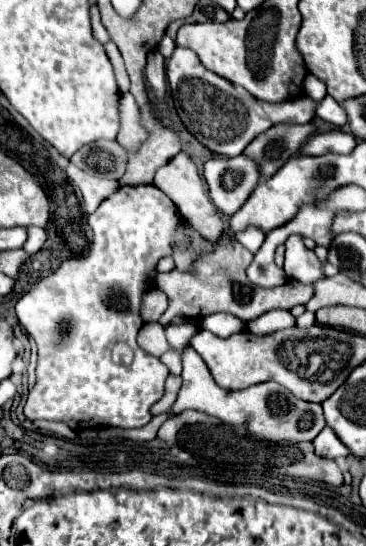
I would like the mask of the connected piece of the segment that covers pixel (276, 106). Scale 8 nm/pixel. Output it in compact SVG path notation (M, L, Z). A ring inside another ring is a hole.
M175 47L171 59L167 59L167 81L171 87L175 109L187 127L189 133L195 135L199 143L203 143L207 149L219 155L237 157L243 153L243 149L263 131L267 131L273 125L279 123L295 123L305 125L315 117L317 103L303 95L297 97L297 101L285 101L285 103L265 103L249 95L243 87L229 83L227 79L219 77L217 73L205 69L197 57L187 47Z

